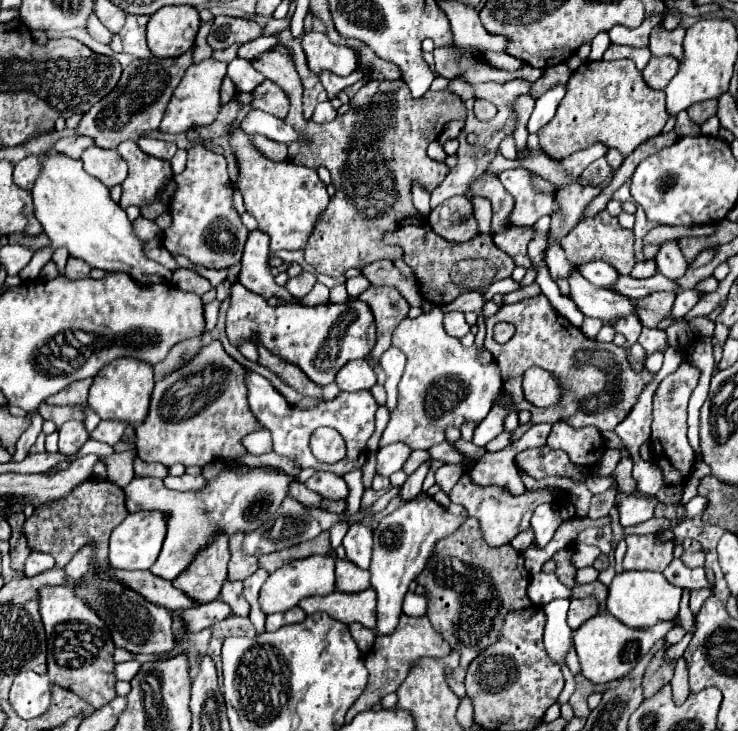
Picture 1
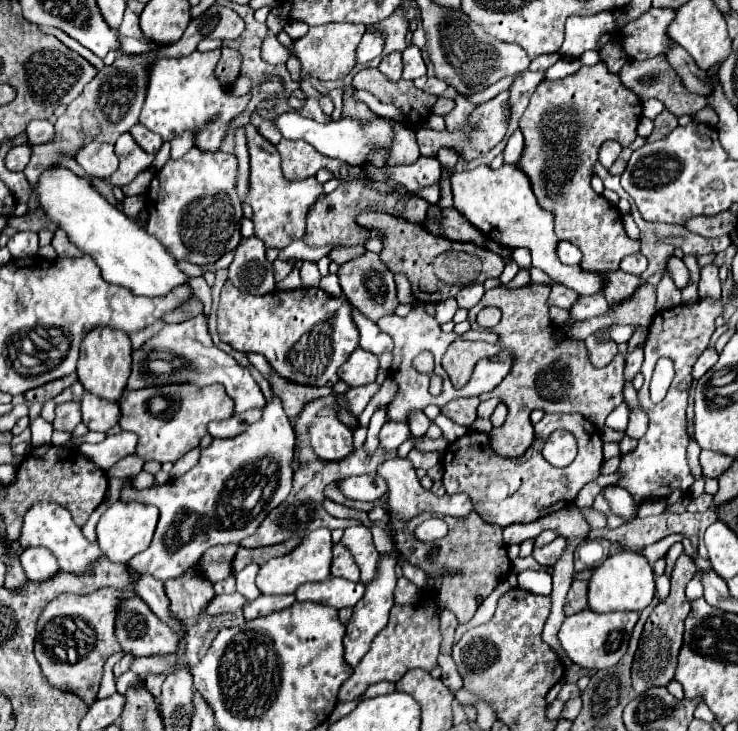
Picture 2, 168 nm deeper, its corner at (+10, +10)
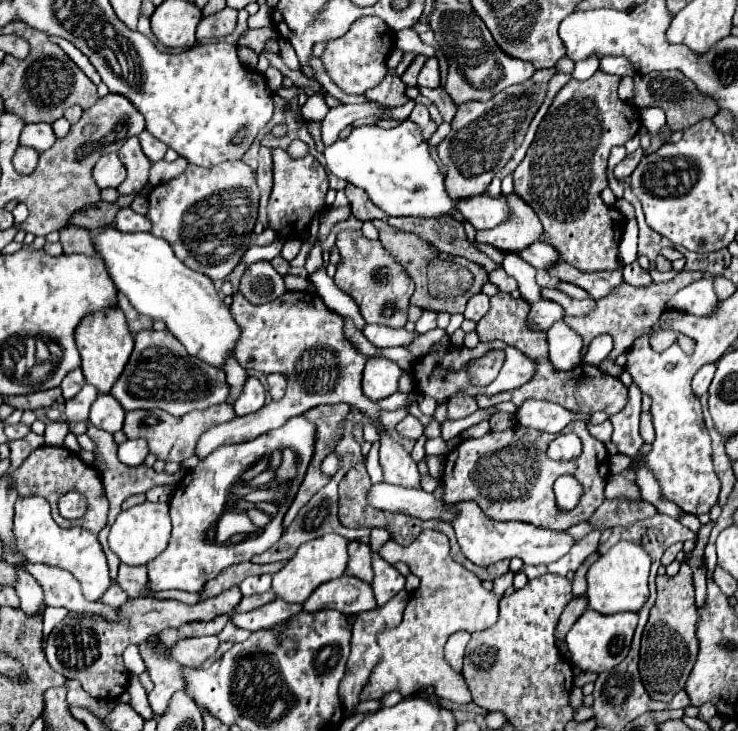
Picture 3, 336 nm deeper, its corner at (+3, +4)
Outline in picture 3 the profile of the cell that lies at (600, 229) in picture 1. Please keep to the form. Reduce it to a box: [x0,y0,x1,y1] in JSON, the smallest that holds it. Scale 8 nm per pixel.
[513,70,641,272]

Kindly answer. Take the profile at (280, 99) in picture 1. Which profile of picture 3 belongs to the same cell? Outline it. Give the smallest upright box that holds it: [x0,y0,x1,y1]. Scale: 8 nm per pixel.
[301,94,329,121]

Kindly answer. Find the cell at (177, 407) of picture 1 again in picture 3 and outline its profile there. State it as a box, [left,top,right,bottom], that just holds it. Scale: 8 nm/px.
[123,402,235,462]

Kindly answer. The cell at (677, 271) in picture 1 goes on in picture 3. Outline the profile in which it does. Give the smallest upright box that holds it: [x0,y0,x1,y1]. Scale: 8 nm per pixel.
[669,278,719,316]

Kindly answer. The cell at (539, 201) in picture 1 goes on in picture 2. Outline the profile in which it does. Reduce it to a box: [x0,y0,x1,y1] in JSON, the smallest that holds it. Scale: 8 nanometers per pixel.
[450,164,606,294]

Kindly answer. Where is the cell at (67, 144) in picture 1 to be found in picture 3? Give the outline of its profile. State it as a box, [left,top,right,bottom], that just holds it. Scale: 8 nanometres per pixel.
[19,122,55,152]

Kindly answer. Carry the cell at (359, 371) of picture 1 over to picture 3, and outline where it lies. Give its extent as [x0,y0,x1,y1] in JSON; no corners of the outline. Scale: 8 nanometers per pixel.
[363,358,403,400]

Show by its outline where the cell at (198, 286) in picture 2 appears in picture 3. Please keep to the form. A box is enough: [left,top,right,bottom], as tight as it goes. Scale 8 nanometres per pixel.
[225,358,247,404]

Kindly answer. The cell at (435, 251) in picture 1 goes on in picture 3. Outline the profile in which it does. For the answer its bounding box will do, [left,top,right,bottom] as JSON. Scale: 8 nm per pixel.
[375,220,489,314]

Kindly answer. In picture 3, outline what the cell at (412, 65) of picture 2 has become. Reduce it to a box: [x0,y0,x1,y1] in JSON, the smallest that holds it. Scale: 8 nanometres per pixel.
[419,58,441,88]

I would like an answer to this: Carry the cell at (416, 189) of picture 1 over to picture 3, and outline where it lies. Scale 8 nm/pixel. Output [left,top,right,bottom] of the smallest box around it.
[323,16,395,94]

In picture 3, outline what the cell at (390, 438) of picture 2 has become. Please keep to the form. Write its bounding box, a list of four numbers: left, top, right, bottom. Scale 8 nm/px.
[397,416,423,440]

